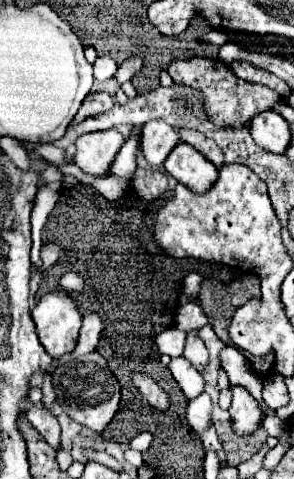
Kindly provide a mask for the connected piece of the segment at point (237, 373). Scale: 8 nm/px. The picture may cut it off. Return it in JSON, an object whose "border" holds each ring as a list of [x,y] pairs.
{"border":[[[225,346],[221,352],[221,366],[225,368],[231,384],[245,386],[255,400],[261,400],[261,378],[253,372],[245,354],[235,346]]]}

